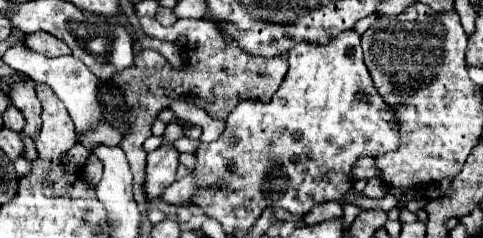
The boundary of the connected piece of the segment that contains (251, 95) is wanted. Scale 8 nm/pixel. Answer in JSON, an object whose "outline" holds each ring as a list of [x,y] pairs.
{"outline":[[[199,19],[199,27],[189,33],[189,39],[183,49],[185,65],[175,69],[161,53],[153,49],[141,49],[135,53],[135,65],[129,69],[123,69],[117,73],[117,77],[111,77],[111,81],[121,89],[125,105],[129,107],[127,111],[127,123],[129,123],[129,133],[123,135],[119,147],[125,151],[125,157],[129,161],[131,173],[135,177],[133,181],[133,191],[135,191],[135,201],[143,213],[147,213],[147,199],[143,193],[143,179],[145,179],[145,149],[143,141],[151,137],[151,127],[157,119],[157,115],[163,109],[169,109],[169,101],[179,101],[183,95],[197,97],[199,103],[203,105],[201,109],[219,121],[225,121],[229,113],[235,109],[239,101],[261,101],[267,103],[273,93],[279,89],[285,73],[287,73],[287,57],[253,57],[249,53],[243,53],[241,47],[235,41],[225,39],[215,23],[209,23],[209,19]]]}

